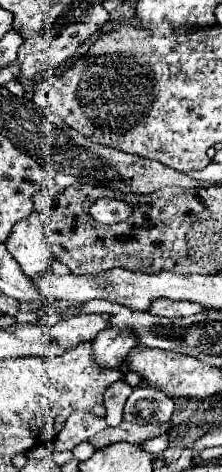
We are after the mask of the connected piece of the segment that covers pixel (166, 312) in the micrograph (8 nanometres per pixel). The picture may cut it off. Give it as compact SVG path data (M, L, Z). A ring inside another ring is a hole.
M156 299L150 307L152 315L160 317L190 317L206 311L206 307L200 307L200 303L188 303L188 301L168 301L168 299Z

